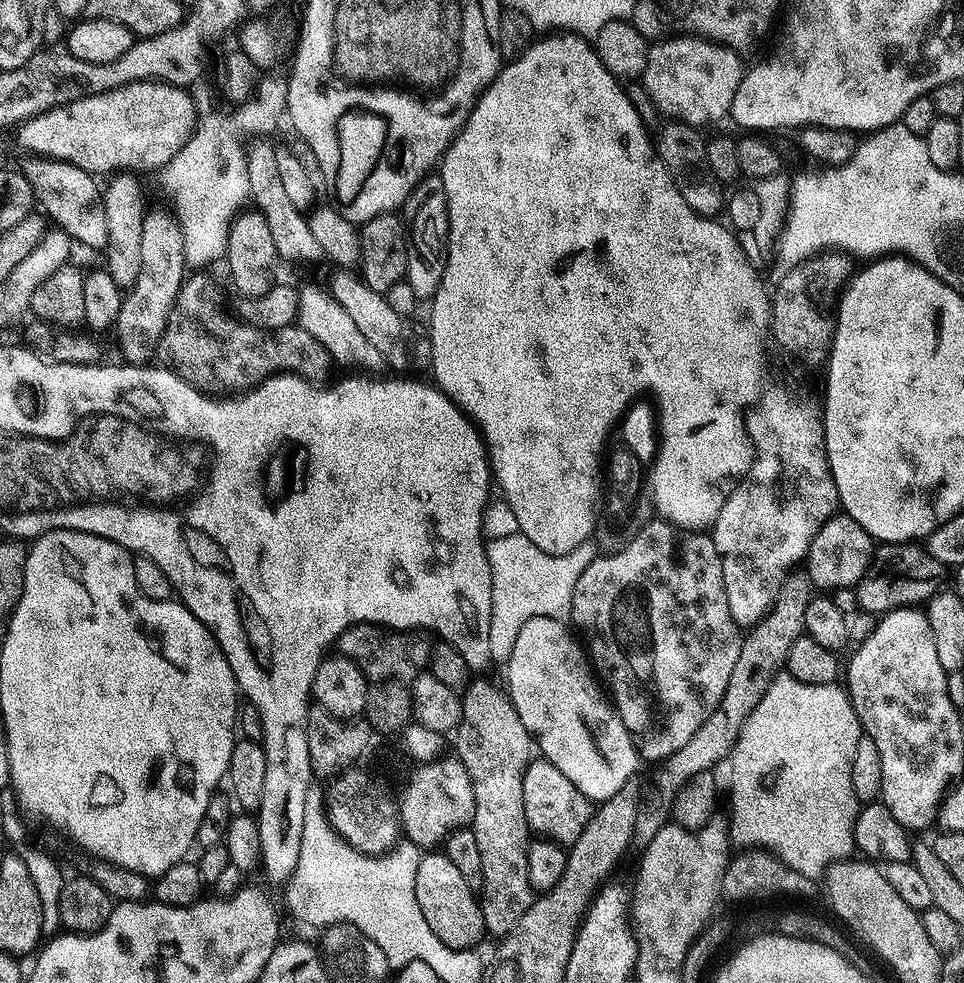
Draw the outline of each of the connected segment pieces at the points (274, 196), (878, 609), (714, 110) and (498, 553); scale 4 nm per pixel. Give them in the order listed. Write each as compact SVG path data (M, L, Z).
M256 138L252 145L246 148L246 178L250 178L248 195L255 211L262 214L266 226L270 226L270 238L274 238L274 250L281 261L289 260L292 264L312 264L324 256L322 246L314 239L310 231L308 216L290 202L286 189L278 175L278 158L276 148L268 145L264 138Z
M881 543L872 553L872 565L854 589L857 605L875 614L892 612L895 608L905 606L923 605L935 592L945 587L944 572L946 565L931 556L927 547L919 543Z
M676 34L649 47L642 85L657 111L665 117L668 115L669 121L703 129L704 124L716 124L731 113L738 82L742 82L746 71L740 60L741 53L725 44L701 40L698 36Z
M519 534L489 539L486 547L492 579L490 654L493 661L507 662L514 650L514 638L518 638L518 630L522 630L530 618L545 616L567 621L571 617L574 586L578 586L582 570L586 570L586 566L596 559L598 551L595 543L587 540L582 542L582 546L574 546L574 550L555 556L546 554L546 550L538 550L534 542Z

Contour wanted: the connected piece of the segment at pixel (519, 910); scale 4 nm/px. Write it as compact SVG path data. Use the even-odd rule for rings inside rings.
M488 678L473 679L468 687L463 689L460 702L462 714L460 715L459 724L454 729L454 737L456 736L454 755L457 760L462 761L466 766L466 774L470 774L470 782L474 790L474 818L472 819L470 827L474 838L478 842L478 854L482 854L482 882L484 884L478 889L478 899L480 909L484 915L484 927L489 933L497 932L497 934L503 934L518 922L518 918L522 918L522 914L526 914L526 910L530 907L534 899L534 893L530 886L530 874L526 874L526 854L528 853L528 845L530 843L530 829L526 822L526 810L522 806L522 778L526 774L529 764L534 759L534 741L530 733L526 730L526 726L522 726L522 718L518 718L518 710L514 710L512 700L509 698L507 691L501 685L499 688L498 685L491 684L490 681L484 679Z

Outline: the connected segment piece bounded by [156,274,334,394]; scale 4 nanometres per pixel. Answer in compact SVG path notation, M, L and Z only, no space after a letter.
M200 274L192 275L180 287L166 330L156 347L156 356L163 367L205 394L232 394L247 389L250 382L277 374L303 376L313 382L327 381L324 379L328 371L334 368L333 358L317 338L299 326L265 332L263 328L251 328L231 315L224 316L219 302L208 293L207 282Z

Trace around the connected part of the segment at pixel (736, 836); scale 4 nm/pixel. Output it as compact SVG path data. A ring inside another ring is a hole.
M781 674L773 678L770 690L762 694L762 702L754 706L750 718L740 731L738 742L734 742L732 754L726 761L726 767L732 771L732 821L726 824L726 831L733 845L740 850L763 850L777 856L788 868L798 870L809 878L823 877L832 865L840 860L849 859L854 852L853 836L855 834L855 820L862 807L861 801L854 794L854 782L850 782L850 762L854 762L854 750L858 746L862 735L860 719L854 710L848 693L843 687L838 688L835 683L826 685L807 685L796 681L789 674Z

